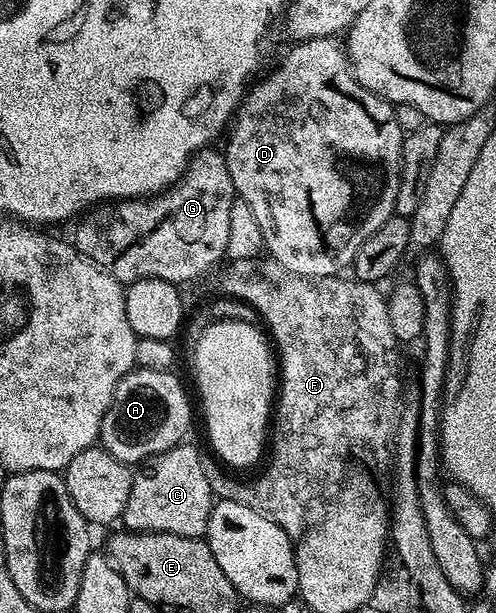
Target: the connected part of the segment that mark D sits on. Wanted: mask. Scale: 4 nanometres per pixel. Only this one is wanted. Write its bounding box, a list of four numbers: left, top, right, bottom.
[225,36,405,276]

